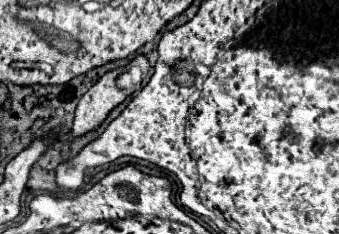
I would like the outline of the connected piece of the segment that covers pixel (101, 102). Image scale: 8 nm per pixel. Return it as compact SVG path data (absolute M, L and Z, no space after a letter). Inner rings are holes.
M114 70L106 76L102 76L78 102L76 116L72 122L72 136L80 138L88 132L94 132L100 128L100 124L108 118L108 114L122 104L132 90L122 90L116 86L116 78L122 70Z

